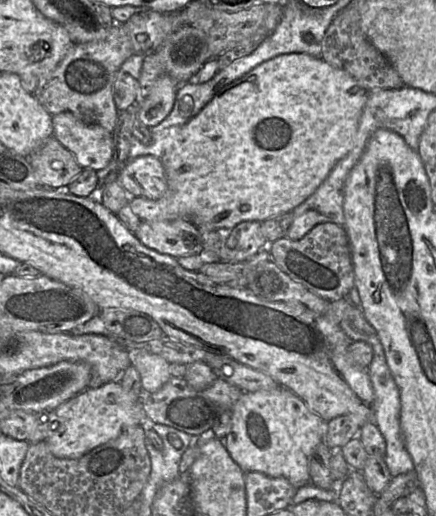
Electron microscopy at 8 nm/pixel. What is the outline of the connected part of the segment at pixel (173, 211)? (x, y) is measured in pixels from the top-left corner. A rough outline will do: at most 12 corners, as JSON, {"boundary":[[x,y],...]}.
{"boundary":[[305,53],[223,87],[142,221],[227,233],[312,195],[368,91]]}

